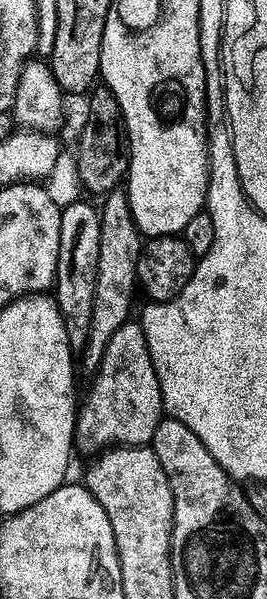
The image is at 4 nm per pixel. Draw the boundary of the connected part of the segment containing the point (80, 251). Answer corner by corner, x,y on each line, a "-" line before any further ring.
77,200
74,204
64,205
61,208
61,233
59,234
59,262
57,263
57,278
55,281
55,299
57,301
57,309
61,311
61,317
65,323
67,330
67,338
69,339
69,347
74,350
80,350
85,346
85,339
89,333
91,326
91,310
93,309
93,299
95,299
95,282
97,281
97,267
99,266
99,234
101,233
101,213
96,207
92,208
89,204

